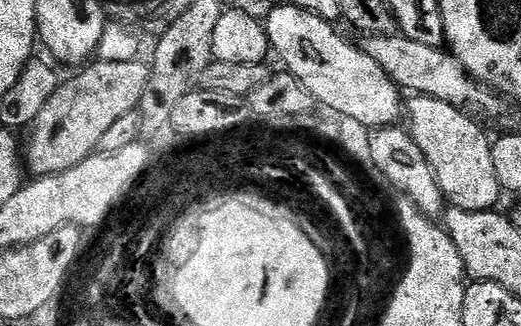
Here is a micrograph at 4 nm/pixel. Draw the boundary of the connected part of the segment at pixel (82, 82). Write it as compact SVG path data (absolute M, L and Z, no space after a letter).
M138 59L132 61L94 61L83 66L81 70L74 73L70 80L63 82L48 97L48 105L40 109L36 116L36 121L32 121L24 135L24 142L20 150L24 160L24 167L31 176L41 177L43 175L59 175L84 161L90 155L98 151L100 137L104 137L104 132L118 120L124 117L124 113L138 111L142 106L144 93L150 90L150 68Z

